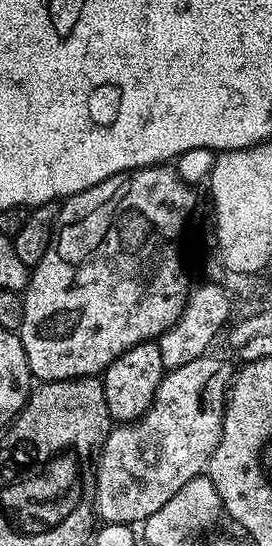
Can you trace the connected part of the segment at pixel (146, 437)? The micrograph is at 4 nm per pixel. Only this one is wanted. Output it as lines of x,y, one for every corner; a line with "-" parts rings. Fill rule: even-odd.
204,356
197,360
189,360
189,364
181,364
181,368
167,370
164,373
161,384
157,388
155,399
151,401
151,406
143,413
143,417
133,422
116,425
109,437
104,440
103,448
98,451
97,461
93,466
93,510
100,523
125,522
128,524
142,524
149,516
153,516
153,512
157,512
157,508
169,504
169,500
173,500
173,496
177,496
177,492
181,492
181,488
185,488
185,484
189,484
189,480
200,477
206,471
207,462
213,456
213,452
221,438
221,432
223,431
223,408
227,404
229,387
233,381
233,366
231,370
230,364
225,359
211,357

